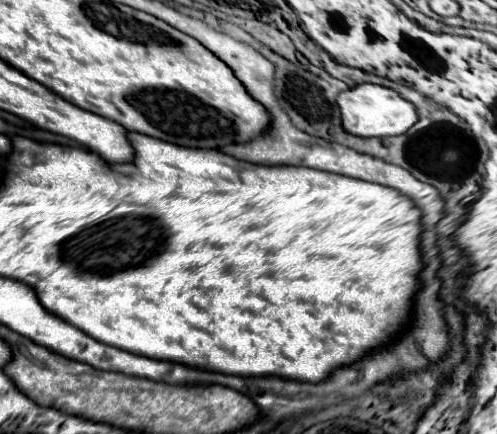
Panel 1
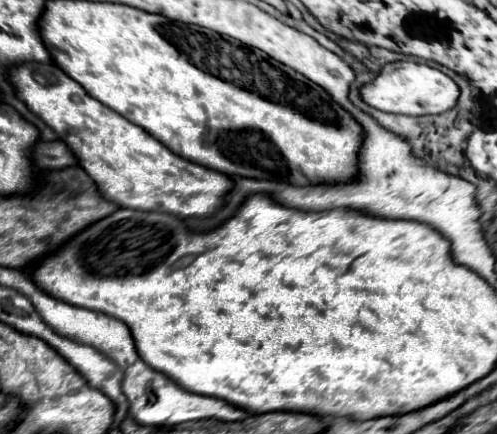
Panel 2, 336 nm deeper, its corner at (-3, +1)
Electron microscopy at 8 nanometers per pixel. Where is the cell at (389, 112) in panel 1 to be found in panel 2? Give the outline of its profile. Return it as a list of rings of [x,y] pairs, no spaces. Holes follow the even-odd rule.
[[[395,61],[381,67],[379,75],[361,87],[361,99],[379,111],[397,113],[397,115],[435,115],[451,109],[459,97],[457,85],[439,69],[433,69],[423,63],[413,61]]]

